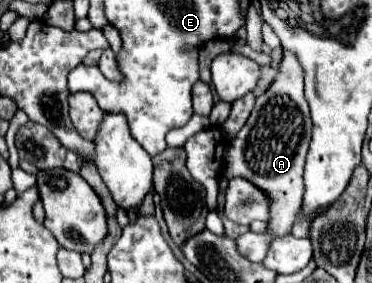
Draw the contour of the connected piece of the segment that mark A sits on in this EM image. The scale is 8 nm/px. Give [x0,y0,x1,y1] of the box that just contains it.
[224,50,312,262]

